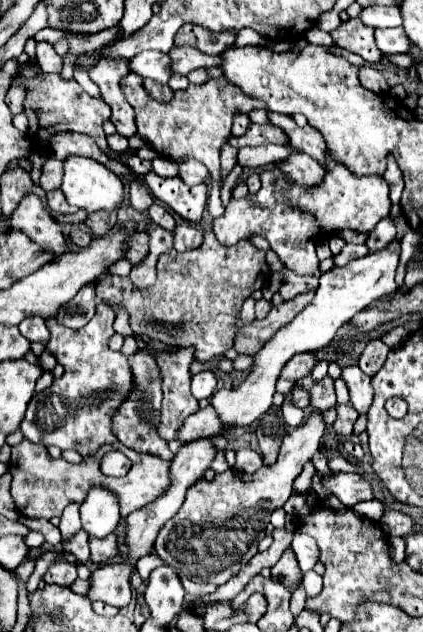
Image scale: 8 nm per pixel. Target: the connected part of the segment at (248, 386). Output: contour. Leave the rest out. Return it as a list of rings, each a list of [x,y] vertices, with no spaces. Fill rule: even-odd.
[[[379,250],[365,258],[351,260],[347,266],[341,268],[335,266],[333,270],[325,272],[319,282],[317,298],[313,298],[305,310],[301,310],[287,326],[281,328],[281,332],[277,332],[271,340],[263,344],[263,348],[255,354],[253,368],[245,378],[245,382],[235,390],[227,392],[225,388],[221,388],[213,394],[211,406],[219,412],[221,420],[231,428],[253,424],[255,420],[259,420],[273,406],[271,398],[275,394],[275,382],[283,366],[295,354],[325,348],[335,338],[337,330],[355,316],[355,312],[397,290],[393,280],[397,262],[399,262],[399,254],[393,254],[389,250]]]

